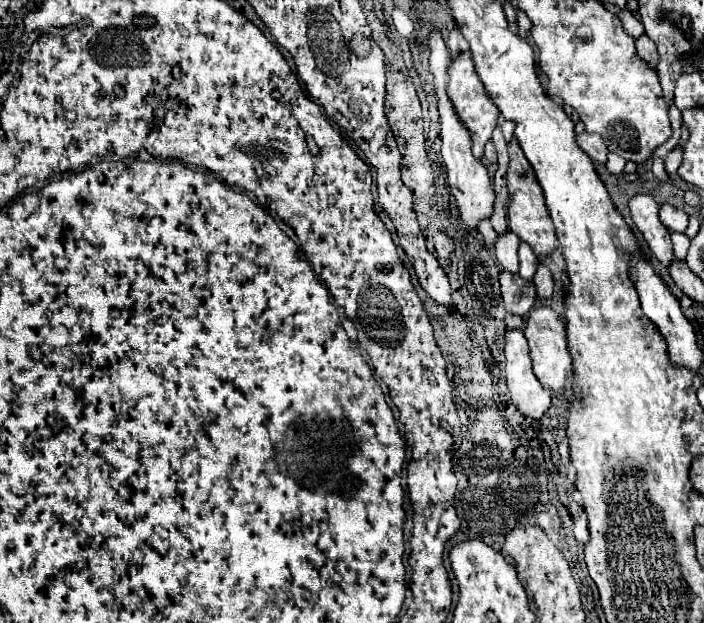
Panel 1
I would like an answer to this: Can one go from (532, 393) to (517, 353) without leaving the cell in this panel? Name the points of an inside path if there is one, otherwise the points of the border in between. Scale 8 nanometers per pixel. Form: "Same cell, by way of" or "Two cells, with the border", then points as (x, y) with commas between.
Same cell, by way of (518, 373)

